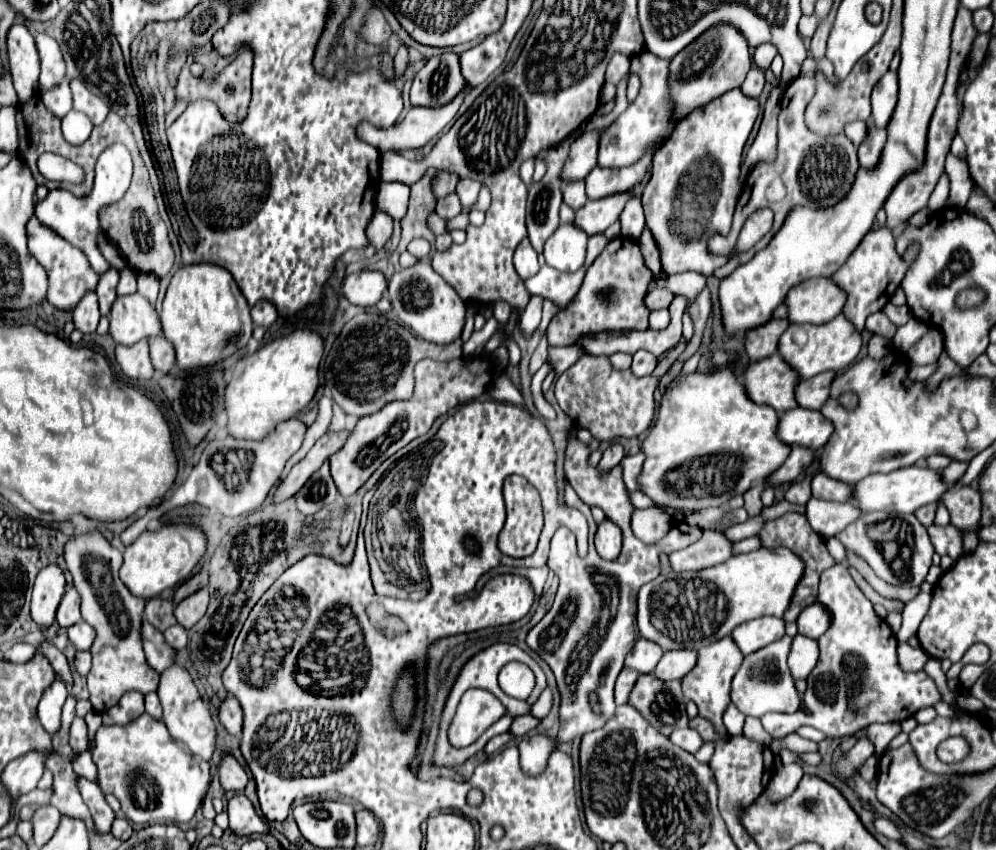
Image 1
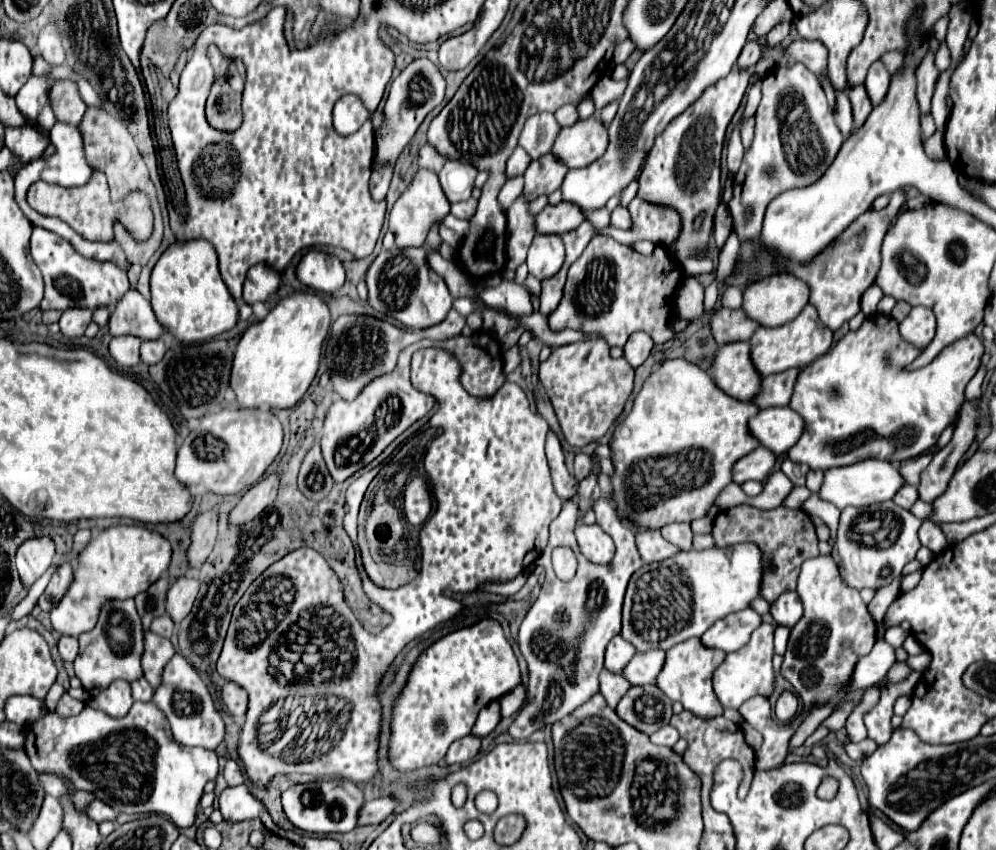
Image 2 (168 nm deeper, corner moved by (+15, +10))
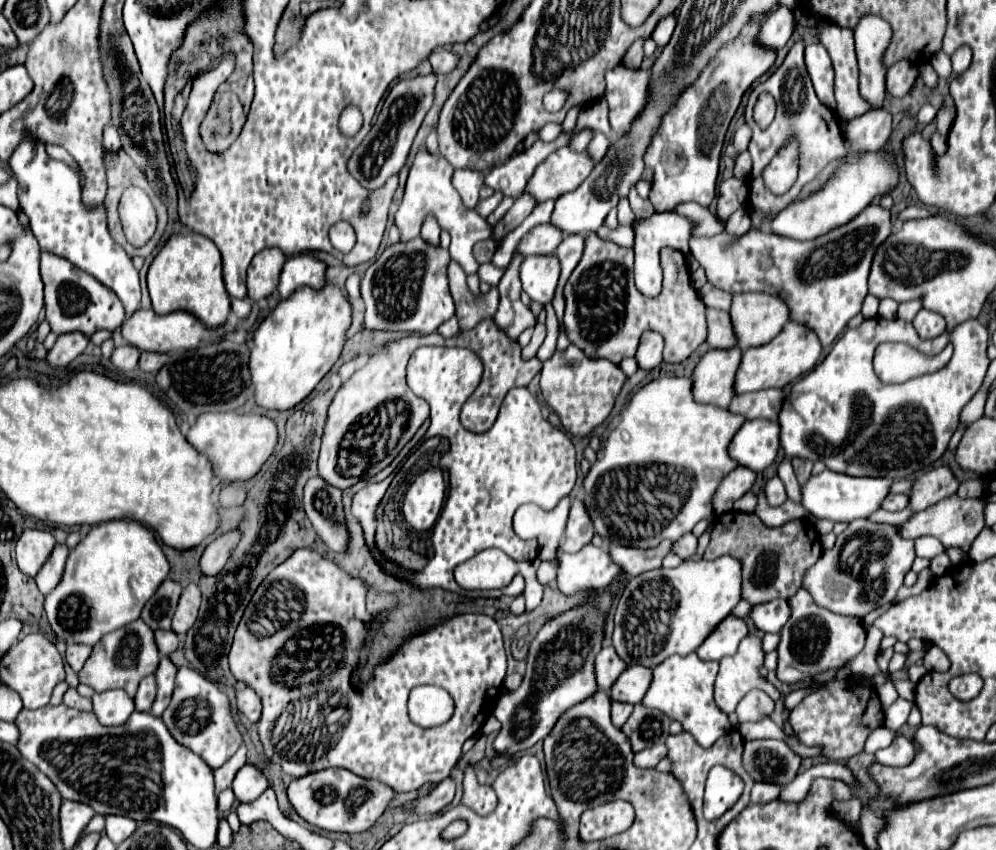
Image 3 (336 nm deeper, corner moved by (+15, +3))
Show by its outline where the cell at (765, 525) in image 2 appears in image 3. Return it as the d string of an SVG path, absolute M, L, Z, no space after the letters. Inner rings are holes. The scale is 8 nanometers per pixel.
M731 510L719 516L713 524L711 540L703 558L713 560L717 556L733 556L741 560L741 598L753 606L775 598L789 600L799 590L805 570L819 560L821 540L809 520L793 520L779 528L767 528L755 514Z

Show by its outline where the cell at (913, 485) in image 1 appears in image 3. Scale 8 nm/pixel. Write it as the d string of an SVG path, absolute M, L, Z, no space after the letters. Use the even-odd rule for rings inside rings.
M823 470L821 474L809 476L809 480L801 486L801 504L815 518L827 518L833 522L849 522L849 520L865 518L871 512L879 510L881 502L889 494L891 482L893 480L889 478L855 478L855 476Z

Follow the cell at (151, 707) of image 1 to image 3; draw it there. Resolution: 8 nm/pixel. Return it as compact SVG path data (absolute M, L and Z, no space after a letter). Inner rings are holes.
M151 674L151 676L143 678L143 682L139 684L139 690L135 696L135 710L149 712L153 700L155 700L155 694L157 694L157 682L153 680L153 674Z

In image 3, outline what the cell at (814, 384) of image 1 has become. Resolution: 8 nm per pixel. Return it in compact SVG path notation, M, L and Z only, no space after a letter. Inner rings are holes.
M769 388L735 396L729 404L729 412L745 416L745 420L763 418L775 422L781 406L783 406L783 392L779 388Z

